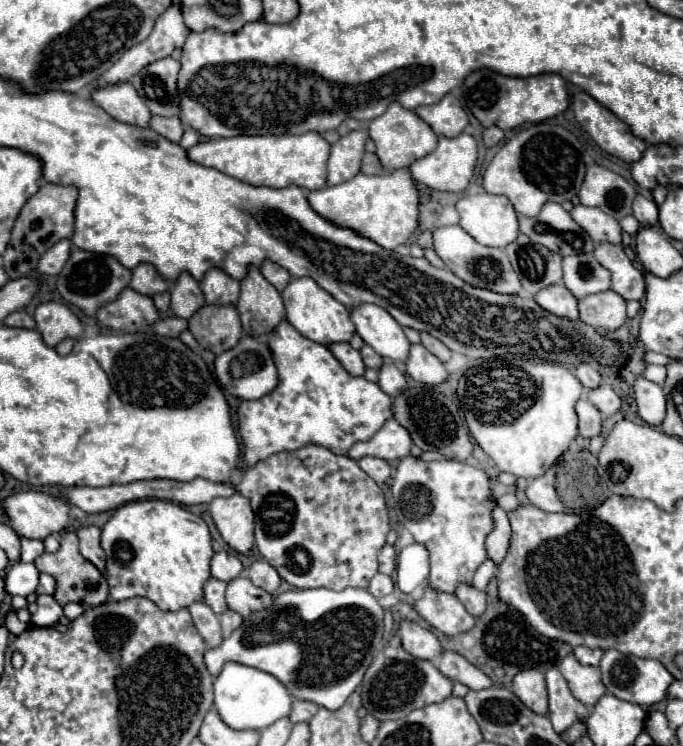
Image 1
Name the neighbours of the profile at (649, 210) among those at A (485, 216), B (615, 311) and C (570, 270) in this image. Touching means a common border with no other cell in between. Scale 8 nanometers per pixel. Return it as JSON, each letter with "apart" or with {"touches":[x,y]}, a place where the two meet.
{"A":"apart","B":"apart","C":"apart"}

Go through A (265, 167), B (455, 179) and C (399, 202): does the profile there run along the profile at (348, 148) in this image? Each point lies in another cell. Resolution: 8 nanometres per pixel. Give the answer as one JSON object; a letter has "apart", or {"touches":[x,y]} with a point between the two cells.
{"A":{"touches":[327,165]},"B":"apart","C":{"touches":[343,182]}}

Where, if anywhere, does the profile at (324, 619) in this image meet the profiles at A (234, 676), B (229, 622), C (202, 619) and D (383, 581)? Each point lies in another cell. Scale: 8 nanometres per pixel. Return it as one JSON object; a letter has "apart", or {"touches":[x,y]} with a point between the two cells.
{"A":{"touches":[260,670]},"B":{"touches":[234,630]},"C":{"touches":[216,646]},"D":{"touches":[371,594]}}

